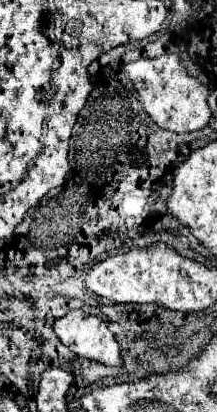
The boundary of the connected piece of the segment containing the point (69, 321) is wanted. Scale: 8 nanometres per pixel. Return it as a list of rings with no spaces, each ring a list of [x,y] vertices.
[[[71,310],[53,324],[59,340],[79,358],[89,358],[105,366],[123,366],[121,346],[109,326],[83,310]]]

